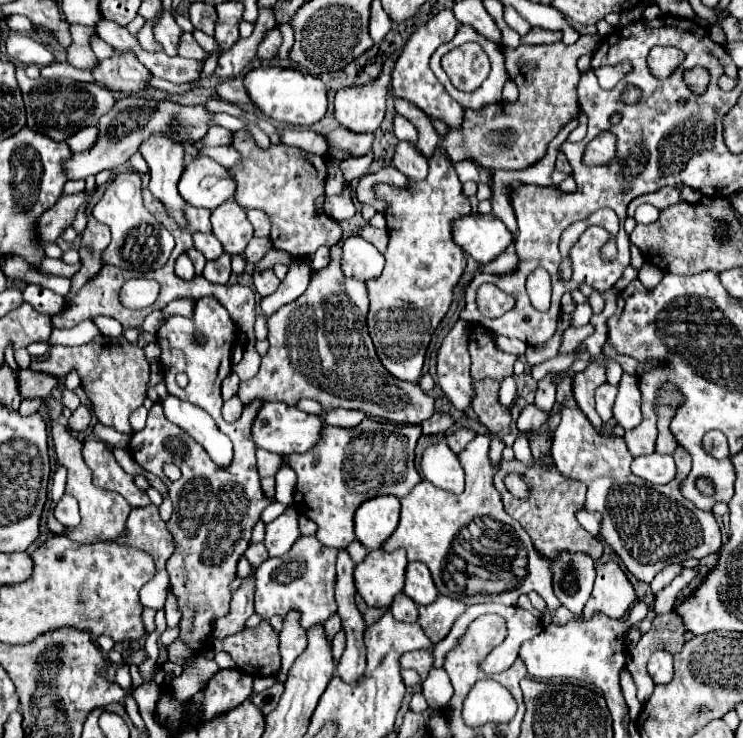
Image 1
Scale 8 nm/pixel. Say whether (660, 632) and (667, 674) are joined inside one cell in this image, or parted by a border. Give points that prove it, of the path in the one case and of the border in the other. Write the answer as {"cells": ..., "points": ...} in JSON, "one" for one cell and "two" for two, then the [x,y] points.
{"cells":"two","points":[[656,685],[647,671],[649,657],[655,651],[661,649],[667,650],[674,655]]}

